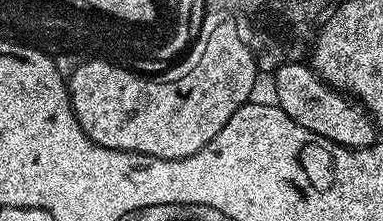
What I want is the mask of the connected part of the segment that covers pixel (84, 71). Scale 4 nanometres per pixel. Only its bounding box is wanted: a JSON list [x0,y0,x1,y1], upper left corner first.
[67,27,259,161]

